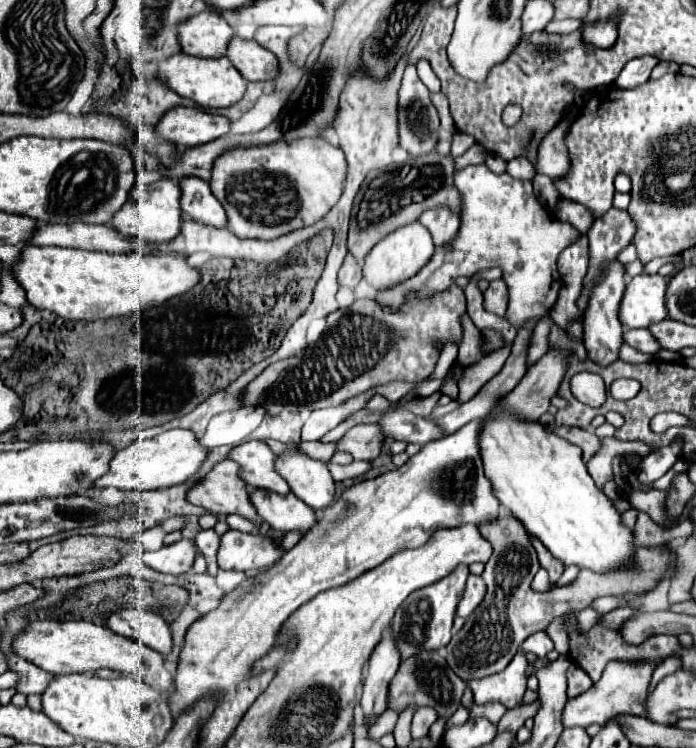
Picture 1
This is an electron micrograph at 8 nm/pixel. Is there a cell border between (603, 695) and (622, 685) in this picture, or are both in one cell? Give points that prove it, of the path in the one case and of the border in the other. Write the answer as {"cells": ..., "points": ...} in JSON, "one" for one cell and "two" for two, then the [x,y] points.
{"cells":"one","points":[[607,690]]}

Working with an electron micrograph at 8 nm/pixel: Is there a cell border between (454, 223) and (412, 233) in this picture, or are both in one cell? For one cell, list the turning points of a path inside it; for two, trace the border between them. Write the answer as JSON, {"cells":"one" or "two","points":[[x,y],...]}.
{"cells":"two","points":[[418,221],[422,223],[422,226],[425,226],[430,231],[432,242],[434,243],[434,246],[436,248]]}

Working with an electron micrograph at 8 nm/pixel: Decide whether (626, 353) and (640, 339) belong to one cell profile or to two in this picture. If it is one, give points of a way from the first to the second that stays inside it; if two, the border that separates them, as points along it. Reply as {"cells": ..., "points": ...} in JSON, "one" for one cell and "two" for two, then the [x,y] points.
{"cells":"two","points":[[624,343],[629,344],[632,348],[635,348],[640,352],[646,354],[653,354],[656,356]]}

